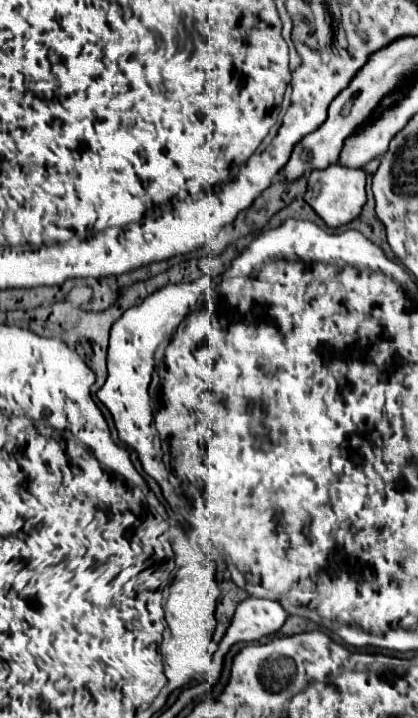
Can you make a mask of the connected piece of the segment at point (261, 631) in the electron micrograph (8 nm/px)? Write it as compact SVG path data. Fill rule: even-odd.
M250 596L244 602L240 602L234 618L220 642L220 650L216 652L216 658L212 662L214 664L212 670L224 666L224 656L232 644L260 640L262 636L276 634L282 628L282 624L286 622L286 618L288 618L286 610L274 600Z

